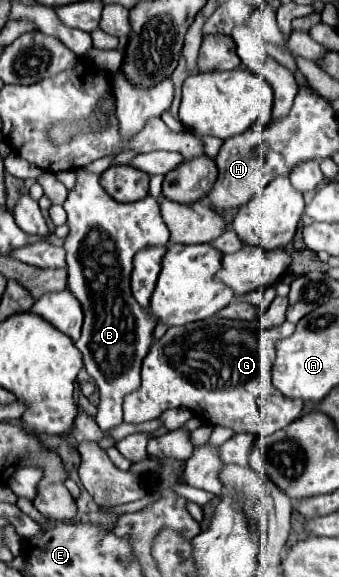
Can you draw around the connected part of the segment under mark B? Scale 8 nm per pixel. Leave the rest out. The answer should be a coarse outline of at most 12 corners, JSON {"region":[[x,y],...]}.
{"region":[[76,170],[64,202],[76,348],[102,432],[140,386],[156,318],[138,250],[170,234],[154,198],[120,204]]}

